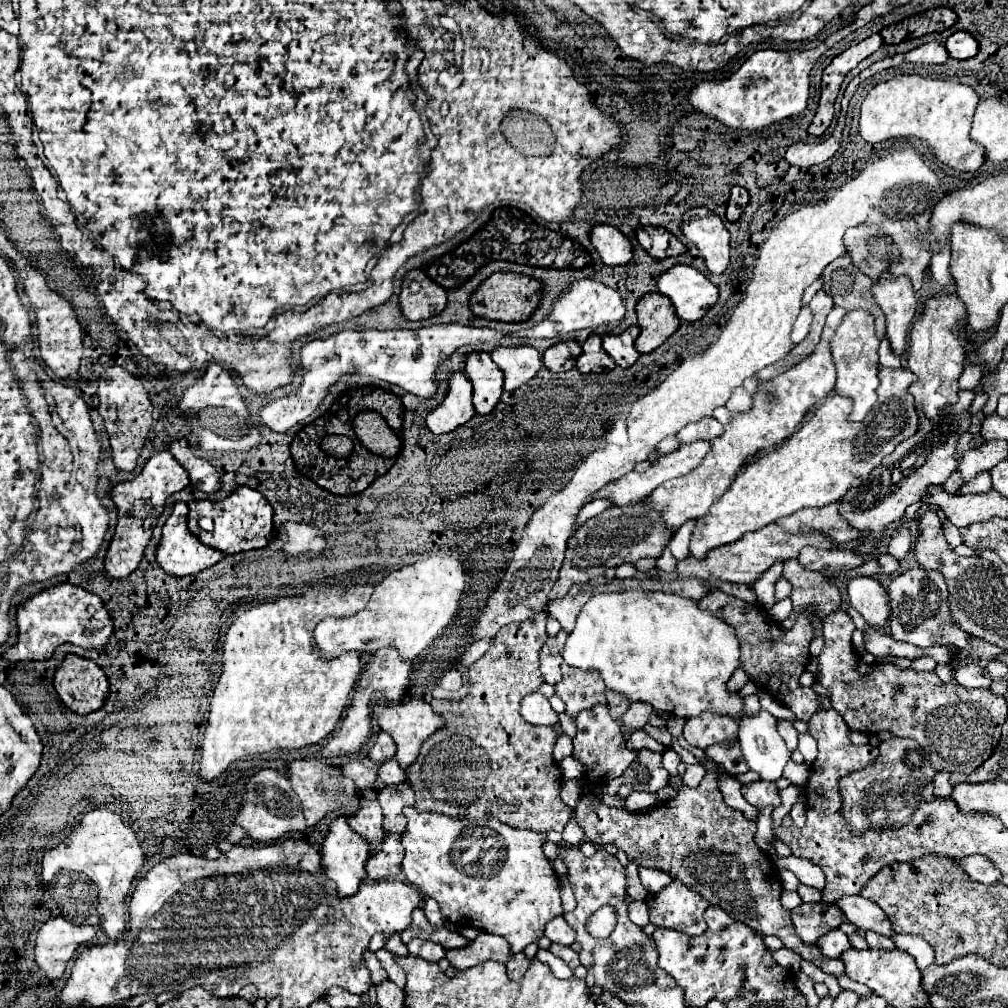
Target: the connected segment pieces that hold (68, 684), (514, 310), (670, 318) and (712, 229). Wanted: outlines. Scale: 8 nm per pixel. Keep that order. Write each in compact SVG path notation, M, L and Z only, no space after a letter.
M68 655L54 675L54 687L70 711L88 715L98 711L110 693L106 673L90 659Z
M494 273L470 297L470 309L474 315L484 319L518 323L518 321L528 321L532 317L532 313L540 305L540 297L542 297L542 281L518 273Z
M660 293L644 295L636 307L636 313L640 327L636 349L640 353L652 353L680 327L680 319L676 311L672 311L672 301Z
M694 207L684 215L682 231L684 239L700 249L710 273L720 275L726 271L730 261L730 233L718 215L706 207Z

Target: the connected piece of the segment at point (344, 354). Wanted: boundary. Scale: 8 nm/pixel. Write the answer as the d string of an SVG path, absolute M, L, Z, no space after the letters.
M450 323L450 325L432 325L432 327L422 327L416 331L408 331L408 329L398 329L398 331L340 331L324 341L310 341L302 347L302 377L304 383L300 385L298 393L294 397L282 397L276 401L270 401L268 405L262 407L260 411L260 419L266 427L274 429L274 431L288 431L290 427L294 427L296 423L300 423L302 419L306 419L308 415L312 415L322 401L326 399L328 391L332 389L334 383L340 381L342 375L348 373L360 373L364 371L366 375L386 381L386 383L394 383L398 387L402 387L408 393L414 393L418 397L424 399L432 399L436 395L438 383L436 383L436 371L440 367L442 361L446 361L458 347L462 345L470 345L470 343L488 343L488 329L478 329L478 327L466 327L466 325L458 325L458 323Z

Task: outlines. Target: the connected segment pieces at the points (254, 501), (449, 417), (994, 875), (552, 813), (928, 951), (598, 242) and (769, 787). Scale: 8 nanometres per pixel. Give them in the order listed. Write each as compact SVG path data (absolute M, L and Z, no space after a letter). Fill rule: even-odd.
M238 487L230 497L226 497L224 501L218 501L218 503L192 501L190 515L188 515L188 527L208 547L214 547L222 553L234 555L234 553L242 553L242 551L250 551L250 549L262 549L276 537L272 515L274 515L274 511L260 491L250 489L250 487ZM200 517L214 519L216 527L212 533L200 529L200 525L198 525Z
M454 373L444 403L426 417L426 423L434 435L442 435L464 425L474 415L476 409L472 407L472 383L462 373Z
M982 855L964 857L964 859L960 859L958 865L970 875L972 881L978 881L984 885L994 885L994 883L1000 883L1000 879L1002 879L1000 869L994 867L994 863L990 859L984 859Z
M542 611L534 615L534 619L502 627L492 639L490 649L468 669L468 683L472 683L472 691L462 701L432 699L430 705L434 711L444 715L446 725L424 741L418 759L408 769L408 779L416 793L414 807L418 811L436 811L460 819L496 817L518 829L564 831L572 817L572 807L564 805L560 799L562 775L558 763L552 757L556 731L552 727L530 725L520 715L520 701L524 695L536 693L540 685L546 683L540 673L540 649L548 639L546 619L548 613Z
M896 935L894 943L896 943L896 947L904 949L906 953L910 953L916 959L920 971L924 971L926 967L934 965L934 951L924 939L912 937L912 935Z
M596 225L590 239L604 265L628 265L634 257L632 243L616 227Z
M756 781L756 783L750 783L750 785L742 785L742 795L756 809L762 809L766 805L772 805L772 807L780 805L776 783Z

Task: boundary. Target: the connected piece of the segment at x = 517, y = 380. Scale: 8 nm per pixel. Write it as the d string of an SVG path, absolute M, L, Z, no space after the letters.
M498 347L490 353L490 357L504 371L506 391L522 387L544 367L542 353L538 353L534 347Z

